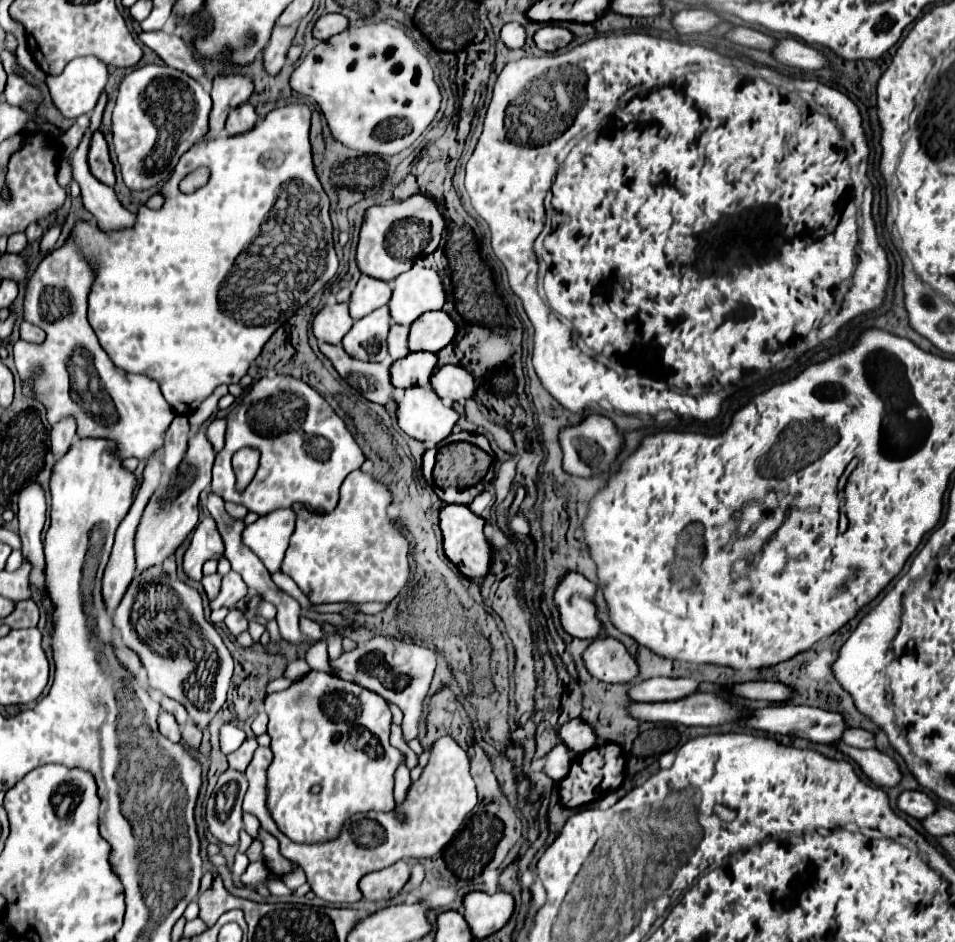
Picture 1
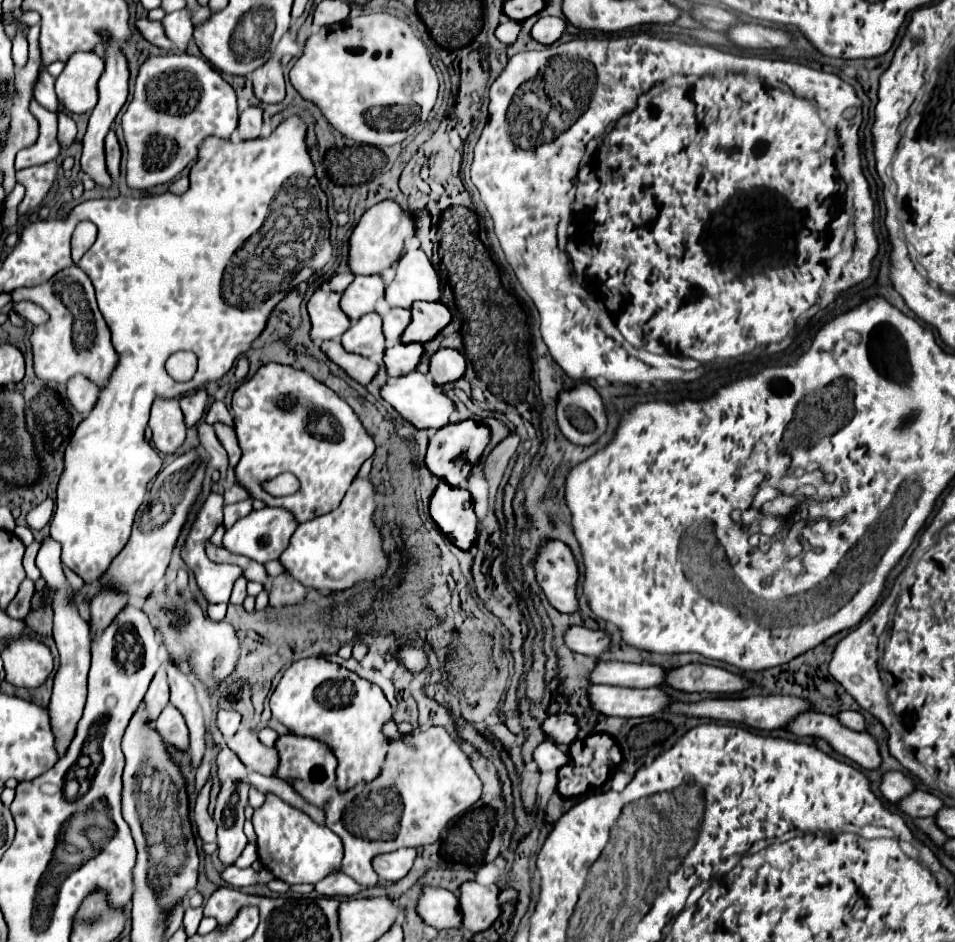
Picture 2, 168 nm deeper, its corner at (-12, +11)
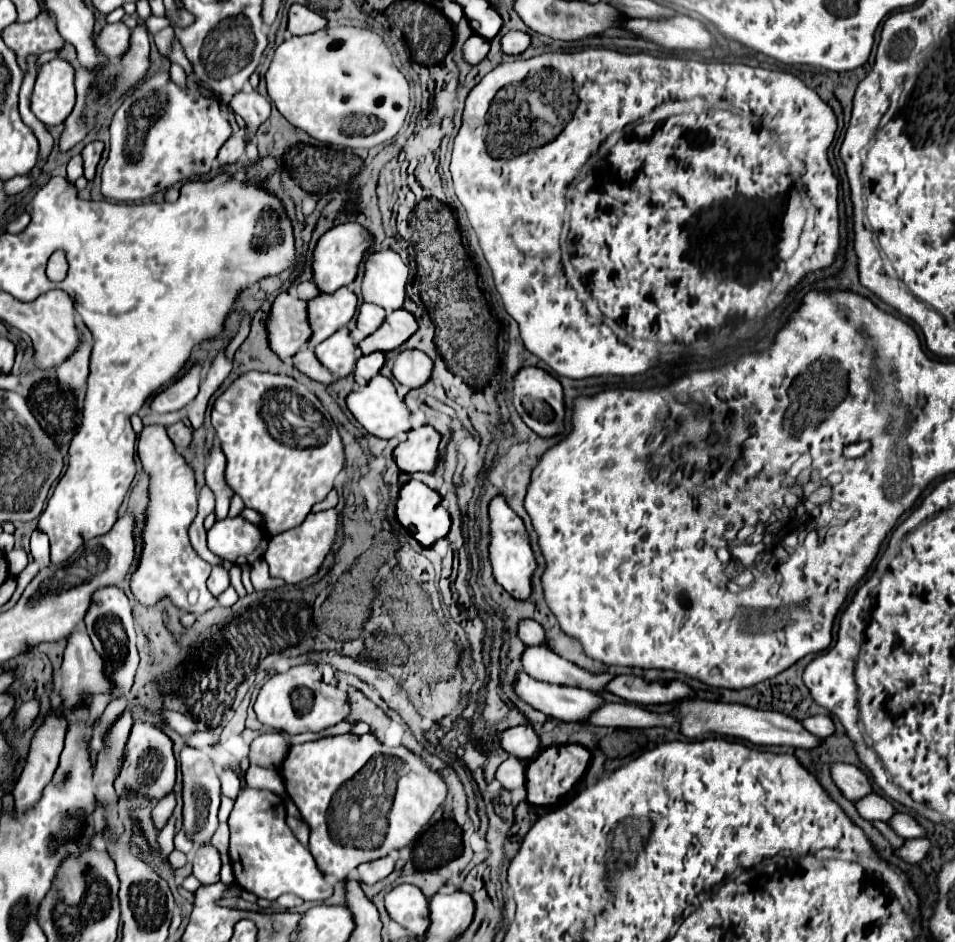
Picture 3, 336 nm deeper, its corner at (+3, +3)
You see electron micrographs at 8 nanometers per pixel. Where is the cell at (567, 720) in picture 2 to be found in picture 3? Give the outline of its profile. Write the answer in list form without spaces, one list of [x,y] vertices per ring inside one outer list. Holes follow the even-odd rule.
[[[529,725],[509,727],[501,733],[497,733],[497,743],[503,751],[507,751],[509,755],[515,755],[521,761],[533,759],[539,751],[537,733],[533,733],[533,729],[529,729]]]

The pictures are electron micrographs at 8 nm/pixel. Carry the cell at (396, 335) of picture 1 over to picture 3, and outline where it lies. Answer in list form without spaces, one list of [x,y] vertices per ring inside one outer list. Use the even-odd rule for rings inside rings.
[[[361,303],[359,307],[359,315],[357,315],[357,333],[361,337],[353,337],[355,343],[359,343],[369,333],[373,333],[377,329],[377,325],[381,325],[381,321],[385,319],[385,309],[381,309],[375,303]]]

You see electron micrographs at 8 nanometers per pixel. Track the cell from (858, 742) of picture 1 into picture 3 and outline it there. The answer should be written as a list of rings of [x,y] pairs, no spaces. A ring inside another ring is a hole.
[[[813,715],[813,717],[807,717],[807,719],[801,721],[801,725],[803,725],[811,735],[821,737],[821,739],[833,735],[833,731],[835,731],[835,725],[833,725],[831,717],[827,717],[827,715]]]

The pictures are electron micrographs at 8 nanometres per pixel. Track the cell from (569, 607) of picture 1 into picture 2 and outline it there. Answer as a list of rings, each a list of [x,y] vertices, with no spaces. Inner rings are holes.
[[[550,541],[536,557],[536,577],[548,601],[560,613],[578,613],[578,563],[568,545]]]

